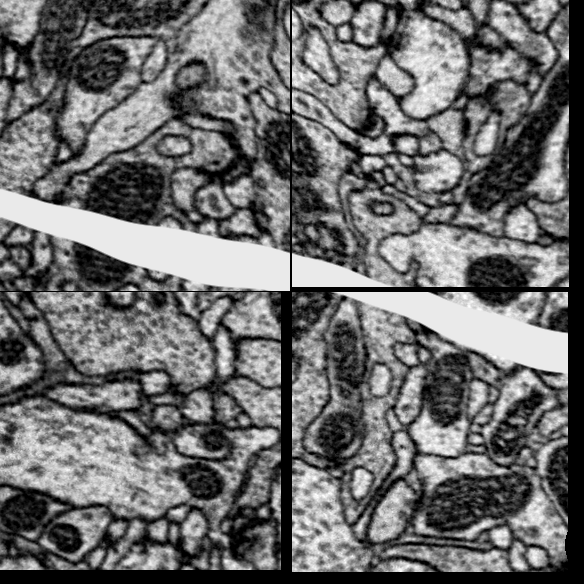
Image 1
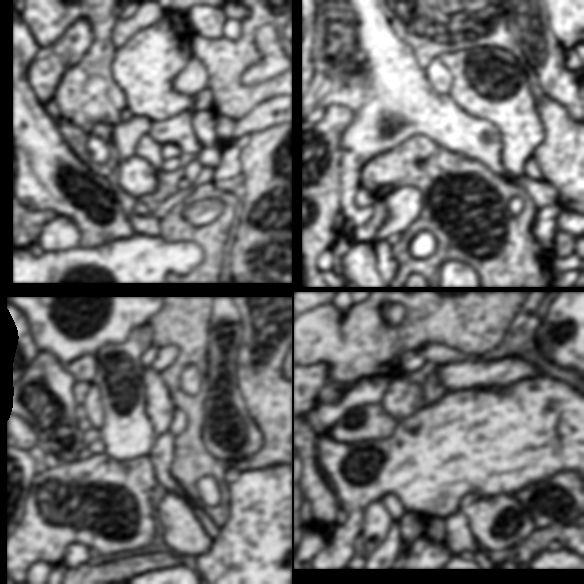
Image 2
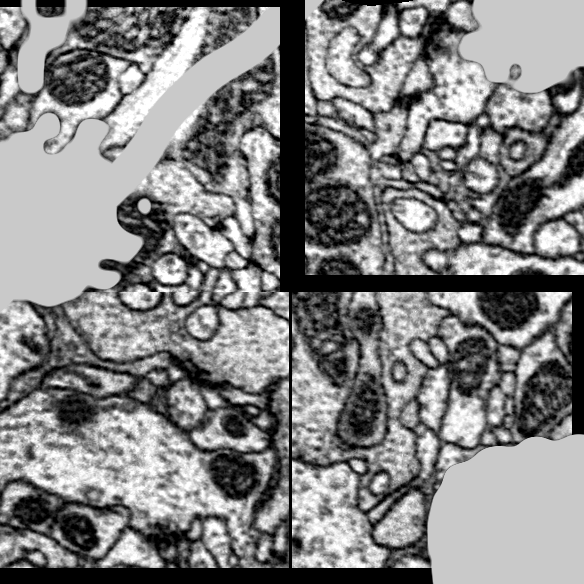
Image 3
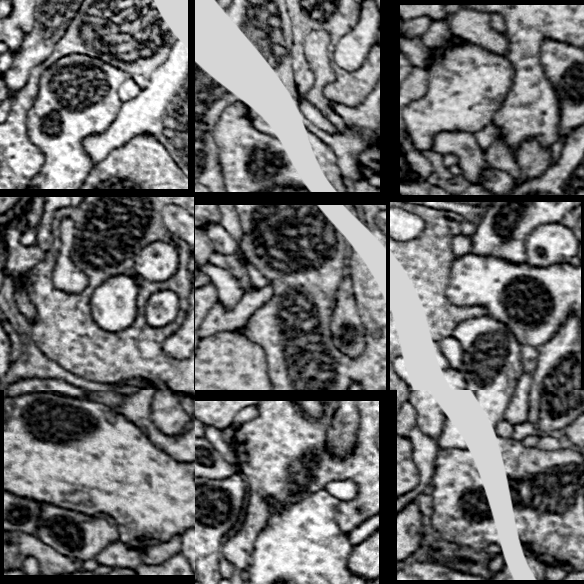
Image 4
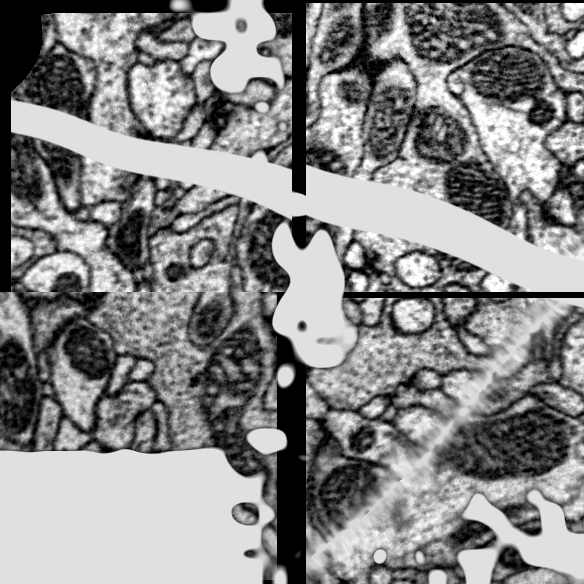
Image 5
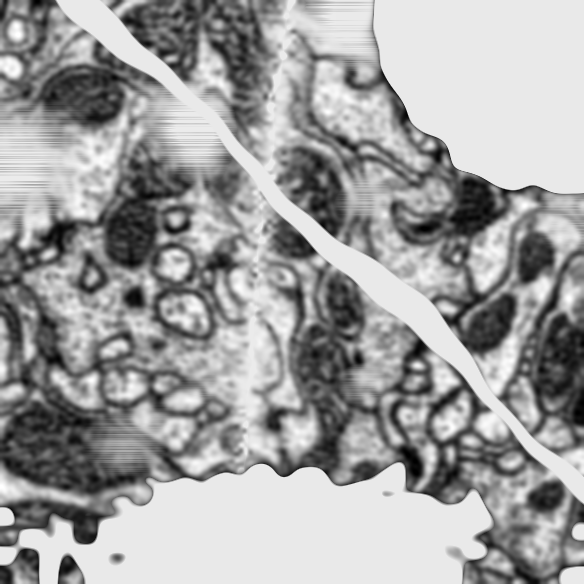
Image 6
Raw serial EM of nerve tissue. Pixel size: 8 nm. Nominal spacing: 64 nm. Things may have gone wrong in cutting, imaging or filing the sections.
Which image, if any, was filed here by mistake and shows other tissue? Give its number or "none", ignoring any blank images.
none

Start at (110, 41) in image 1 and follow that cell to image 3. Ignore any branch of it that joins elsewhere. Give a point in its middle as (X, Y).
(79, 88)

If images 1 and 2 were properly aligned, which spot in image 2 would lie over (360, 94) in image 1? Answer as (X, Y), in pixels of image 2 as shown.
(220, 93)

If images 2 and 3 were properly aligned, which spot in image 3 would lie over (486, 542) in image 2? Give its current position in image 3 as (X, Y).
(102, 550)

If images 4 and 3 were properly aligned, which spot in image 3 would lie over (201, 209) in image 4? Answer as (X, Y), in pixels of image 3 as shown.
(219, 212)

